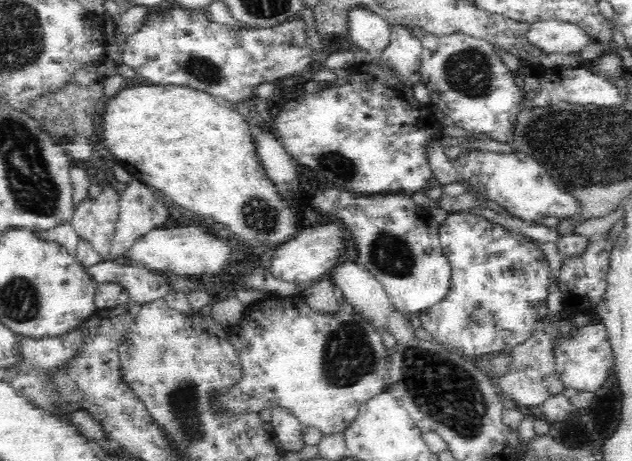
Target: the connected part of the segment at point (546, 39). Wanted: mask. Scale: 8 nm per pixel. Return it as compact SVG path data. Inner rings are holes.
M556 20L529 23L526 40L546 54L573 54L588 46L588 37L579 26Z

